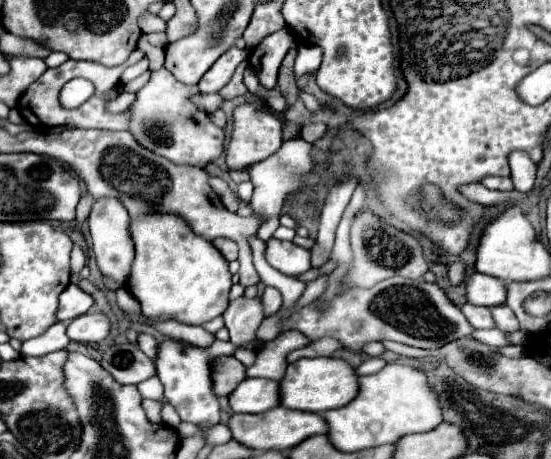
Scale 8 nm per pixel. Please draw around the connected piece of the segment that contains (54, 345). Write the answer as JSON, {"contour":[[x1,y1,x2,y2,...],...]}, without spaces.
{"contour":[[54,322,44,334,23,342,20,354,24,357,42,356,56,350,64,350,68,342,70,340,66,338,66,326,62,322]]}

